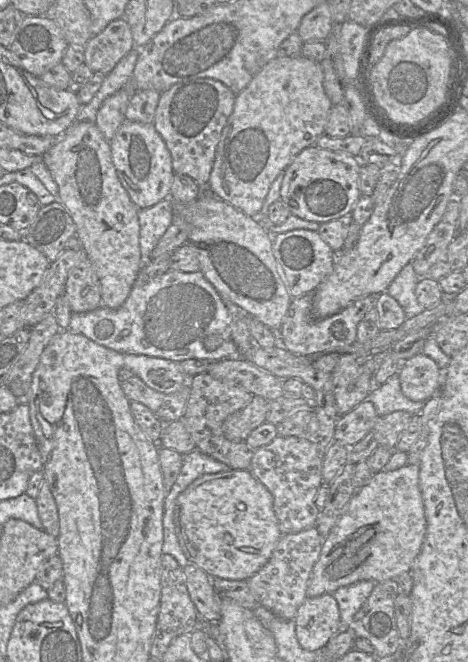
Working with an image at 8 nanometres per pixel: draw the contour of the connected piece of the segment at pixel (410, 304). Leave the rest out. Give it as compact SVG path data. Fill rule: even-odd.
M407 263L387 288L403 308L407 319L420 314L425 308L418 302L415 289L419 281L412 263Z

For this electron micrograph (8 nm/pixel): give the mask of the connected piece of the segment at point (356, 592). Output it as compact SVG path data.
M362 580L340 587L332 593L338 603L341 629L351 624L354 615L365 603L374 589L375 581Z

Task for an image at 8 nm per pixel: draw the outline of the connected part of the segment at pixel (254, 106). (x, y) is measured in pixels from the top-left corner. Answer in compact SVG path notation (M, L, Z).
M303 55L277 56L236 94L234 108L222 129L208 189L246 215L256 217L272 183L305 148L325 134L333 106L323 86L320 62Z

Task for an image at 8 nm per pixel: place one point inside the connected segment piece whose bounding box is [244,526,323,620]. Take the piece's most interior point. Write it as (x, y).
(280, 585)

